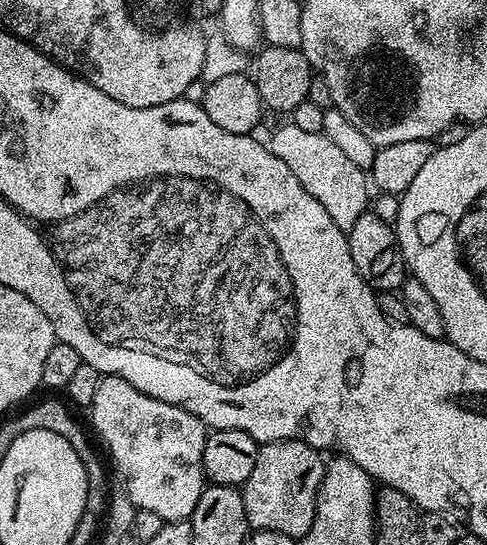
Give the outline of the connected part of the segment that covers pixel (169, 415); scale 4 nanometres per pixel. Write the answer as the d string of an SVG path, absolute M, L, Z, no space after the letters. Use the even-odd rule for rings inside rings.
M104 376L101 387L97 387L97 396L93 398L93 403L89 410L91 421L95 424L95 429L99 432L101 440L107 444L107 449L111 452L111 461L115 464L115 469L119 472L122 488L127 490L129 499L135 505L136 509L144 509L145 511L153 511L157 515L161 515L164 523L169 521L186 521L193 515L193 511L197 507L197 499L201 499L205 488L205 478L203 475L203 456L205 455L205 443L209 436L208 426L203 424L201 419L197 419L197 415L193 415L189 411L185 411L181 407L177 407L173 403L165 403L161 399L153 399L149 395L145 395L141 391L137 391L137 387L133 387L133 383L125 383L125 379Z

